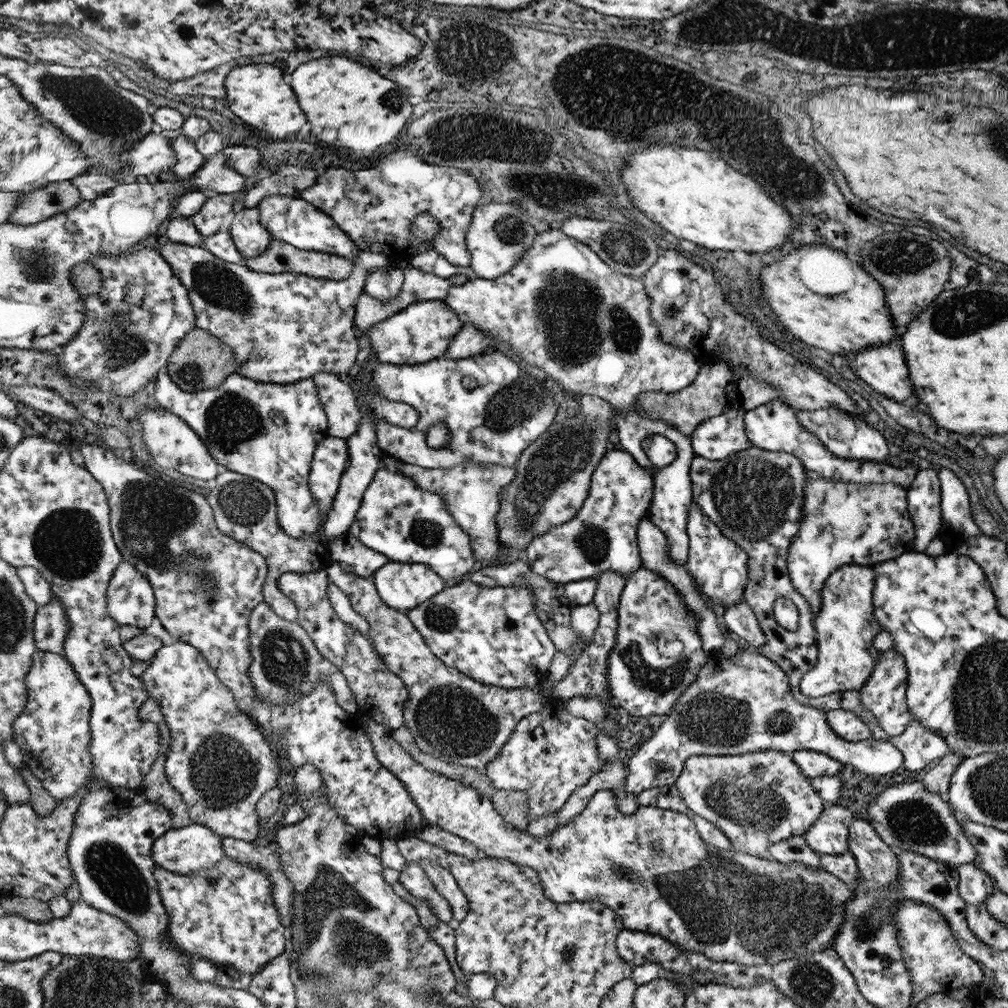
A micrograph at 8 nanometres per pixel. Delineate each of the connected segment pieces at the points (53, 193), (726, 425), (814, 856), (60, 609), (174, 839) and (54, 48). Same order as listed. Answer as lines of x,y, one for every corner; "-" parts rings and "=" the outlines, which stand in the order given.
73,181
49,183
42,189
26,193
22,203
13,211
8,223
31,226
49,220
77,207
84,198
=
737,408
697,425
689,435
695,456
721,460
734,452
749,448
751,444
744,431
743,416
744,410
=
794,836
788,840
777,842
768,847
764,858
775,860
781,864
802,862
813,868
820,868
820,855
813,851
804,841
803,836
=
53,596
52,601
38,610
34,622
34,637
38,650
64,654
70,633
70,622
65,607
=
194,823
182,828
170,829
168,833
161,834
155,840
153,845
155,865
181,876
188,876
188,874
204,870
204,868
212,868
224,857
220,838
221,836
213,833
208,827
=
65,38
33,39
27,43
33,54
43,63
61,63
65,66
87,68
91,66
91,54
77,42

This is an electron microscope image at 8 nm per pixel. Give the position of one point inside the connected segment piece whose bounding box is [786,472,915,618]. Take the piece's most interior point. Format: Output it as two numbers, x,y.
864,524

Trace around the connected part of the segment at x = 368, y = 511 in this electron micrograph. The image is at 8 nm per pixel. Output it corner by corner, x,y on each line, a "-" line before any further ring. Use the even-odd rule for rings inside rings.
378,468
371,484
365,490
360,508
354,521
347,530
363,546
384,554
389,561
400,563
419,563
428,566
441,578
457,578
469,574
479,564
474,558
470,547
469,535
454,521
454,518
445,510
446,502
437,493
417,488
410,478
396,473
393,470

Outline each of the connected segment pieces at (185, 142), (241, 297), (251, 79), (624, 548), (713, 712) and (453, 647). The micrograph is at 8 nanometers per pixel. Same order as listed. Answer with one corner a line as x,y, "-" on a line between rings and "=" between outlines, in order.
177,135
170,140
170,147
176,158
170,170
180,180
190,179
204,164
205,156
196,150
191,140
183,135
=
167,241
161,248
159,248
161,256
164,256
168,261
168,265
171,267
173,274
180,280
181,284
184,284
188,290
189,300
195,315
195,328
200,328
209,331
212,335
215,335
224,346
231,352
232,358
236,363
236,372
243,375
245,378
253,379
257,382
270,382
270,383
292,383
295,381
303,380
307,377
312,377
316,372
329,371
340,377
346,377
349,375
349,368
353,366
355,362
355,352
357,352
357,342
355,342
355,336
353,336
353,326
351,326
351,320
353,318
353,306
356,306
358,296
362,293
363,284
365,284
365,278
369,272
373,272
375,269
381,268
383,265
392,263
381,254
375,254
371,252
359,252
355,263
352,265
352,273
344,280
325,279
325,278
312,278
308,275
295,274
291,272
281,272
278,274
266,274
257,273
251,271
243,264
230,263
217,258
215,255
211,255
207,250
204,250
202,246
186,246
185,244
175,243
=
236,64
226,74
223,86
225,96
222,101
228,110
245,124
269,132
273,138
285,138
297,132
305,122
303,112
295,102
293,90
281,80
281,70
271,64
=
667,446
659,448
655,464
650,470
641,467
628,452
619,449
607,450
605,456
601,458
600,464
593,469
591,488
589,488
588,496
579,512
572,520
565,521
559,526
552,526
545,534
536,536
529,545
523,548
522,558
528,567
535,574
562,585
583,579
596,580
597,576
605,571
617,571
622,574
623,578
627,578
629,573
641,569
643,562
640,559
639,542
636,541
636,526
640,518
649,520
649,509
652,506
654,491
652,472
669,464
673,458
673,446
671,446
671,450
665,450
665,448
=
743,649
732,656
724,656
720,650
710,652
706,663
698,672
698,678
692,682
681,697
673,703
664,722
655,730
653,735
642,743
637,752
627,759
625,767
628,770
625,790
637,794
641,791
675,784
684,763
691,757
697,756
726,756
746,753
757,753
763,750
775,750
792,754
797,750
813,750
828,755
841,765
851,765
859,772
871,775
884,775
895,772
902,766
903,758
896,746
887,741
868,738
861,742
847,742
837,736
828,727
824,711
807,707
792,695
788,683
788,675
775,666
768,658
761,656
755,650
=
469,579
462,580
446,586
427,601
404,613
423,635
429,650
445,666
453,667
483,685
533,690
537,688
537,682
545,678
549,660
557,653
534,610
534,592
524,586
486,587

